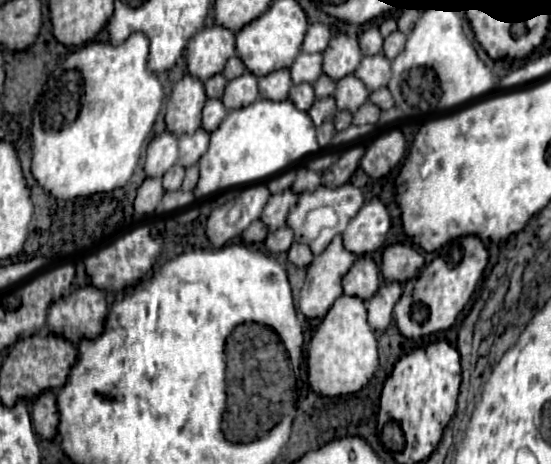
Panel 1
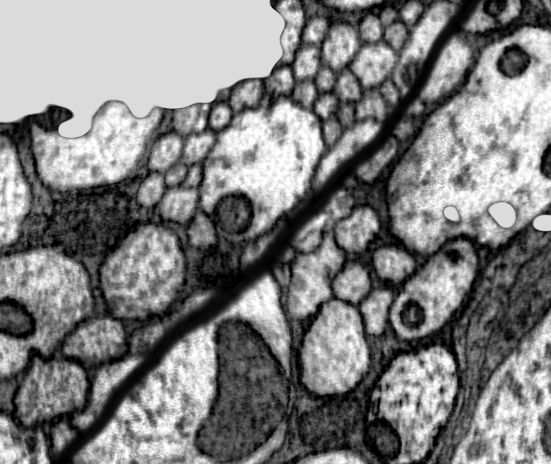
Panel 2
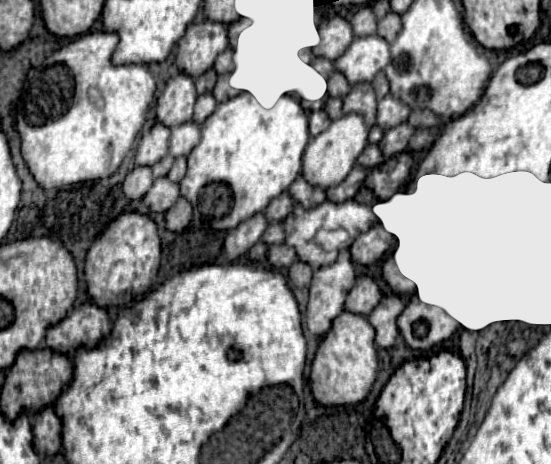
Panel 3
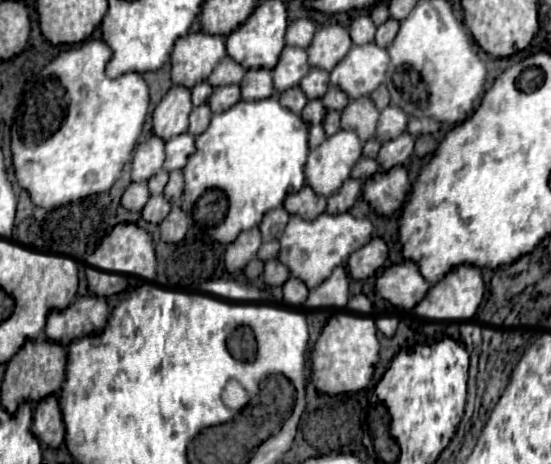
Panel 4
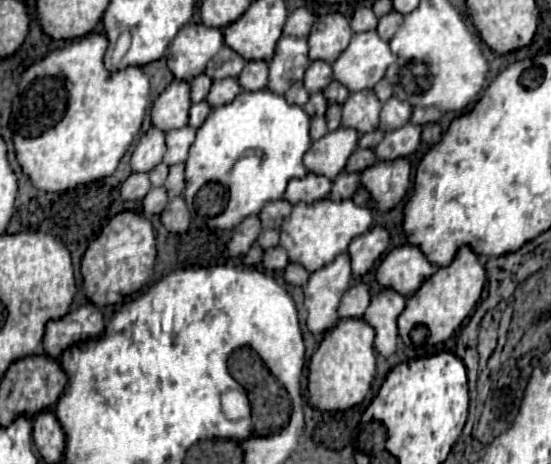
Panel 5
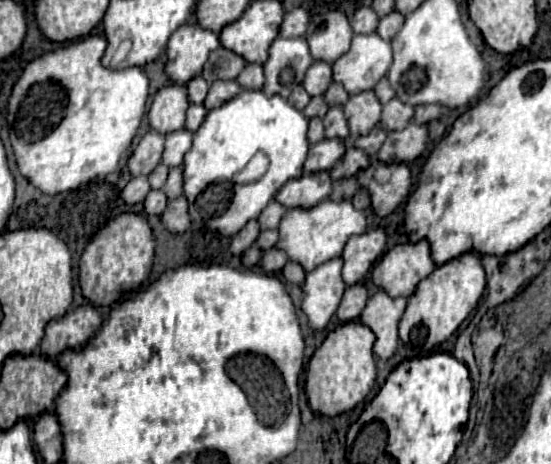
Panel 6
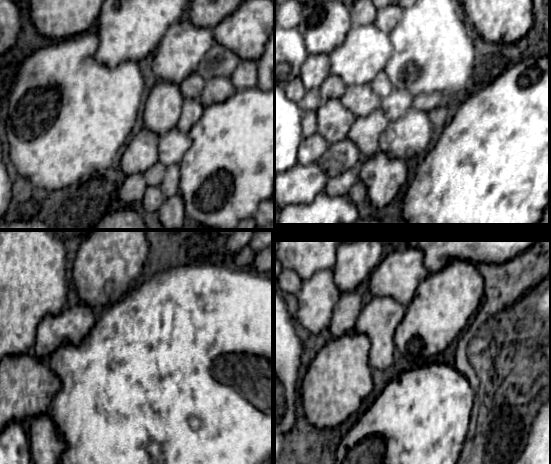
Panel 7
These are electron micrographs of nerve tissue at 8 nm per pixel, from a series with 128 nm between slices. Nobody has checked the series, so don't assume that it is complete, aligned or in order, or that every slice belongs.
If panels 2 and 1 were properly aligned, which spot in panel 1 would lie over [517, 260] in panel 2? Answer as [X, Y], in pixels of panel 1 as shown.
[520, 255]

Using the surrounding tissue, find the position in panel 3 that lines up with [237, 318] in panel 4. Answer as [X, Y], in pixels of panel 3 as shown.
[234, 334]

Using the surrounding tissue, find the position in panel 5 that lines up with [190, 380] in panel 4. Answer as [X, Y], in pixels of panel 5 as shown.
[188, 391]

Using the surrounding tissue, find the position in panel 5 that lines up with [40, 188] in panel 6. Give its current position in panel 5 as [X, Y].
[40, 188]

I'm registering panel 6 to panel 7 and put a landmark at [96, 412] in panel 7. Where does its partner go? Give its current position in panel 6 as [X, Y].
[101, 413]

